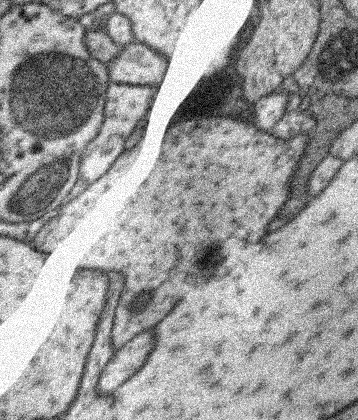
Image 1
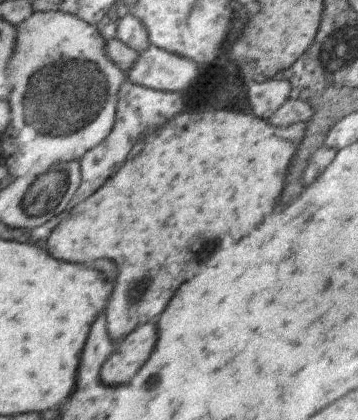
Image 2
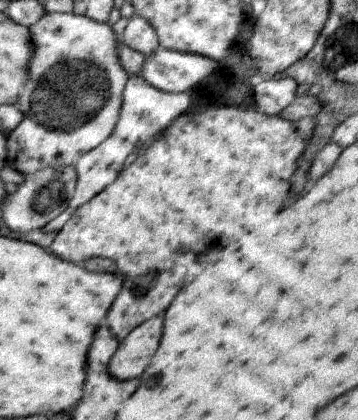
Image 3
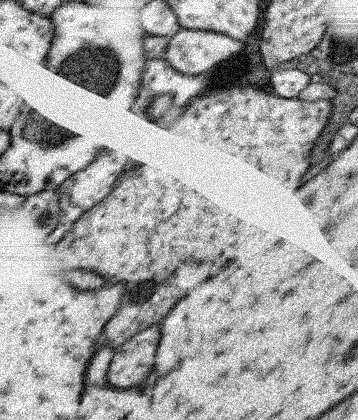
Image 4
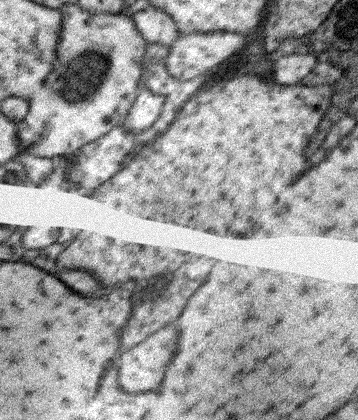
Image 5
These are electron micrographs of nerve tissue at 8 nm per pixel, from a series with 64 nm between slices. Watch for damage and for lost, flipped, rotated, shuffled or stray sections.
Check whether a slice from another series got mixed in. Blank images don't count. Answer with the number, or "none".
none

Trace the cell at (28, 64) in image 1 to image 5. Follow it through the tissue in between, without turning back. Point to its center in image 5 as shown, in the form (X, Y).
(96, 78)

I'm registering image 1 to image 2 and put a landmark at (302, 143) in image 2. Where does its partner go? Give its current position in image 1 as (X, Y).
(313, 150)

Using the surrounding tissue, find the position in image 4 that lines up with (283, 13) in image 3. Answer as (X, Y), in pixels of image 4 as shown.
(287, 8)

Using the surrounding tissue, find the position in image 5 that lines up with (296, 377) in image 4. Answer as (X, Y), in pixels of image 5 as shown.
(301, 381)

